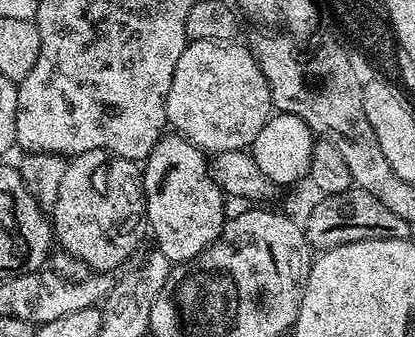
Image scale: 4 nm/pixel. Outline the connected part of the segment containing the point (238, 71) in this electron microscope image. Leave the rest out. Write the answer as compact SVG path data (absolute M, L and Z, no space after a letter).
M190 41L176 63L172 87L168 87L166 120L169 128L188 139L196 148L213 155L220 151L249 150L260 127L272 116L268 79L245 44L234 41Z

